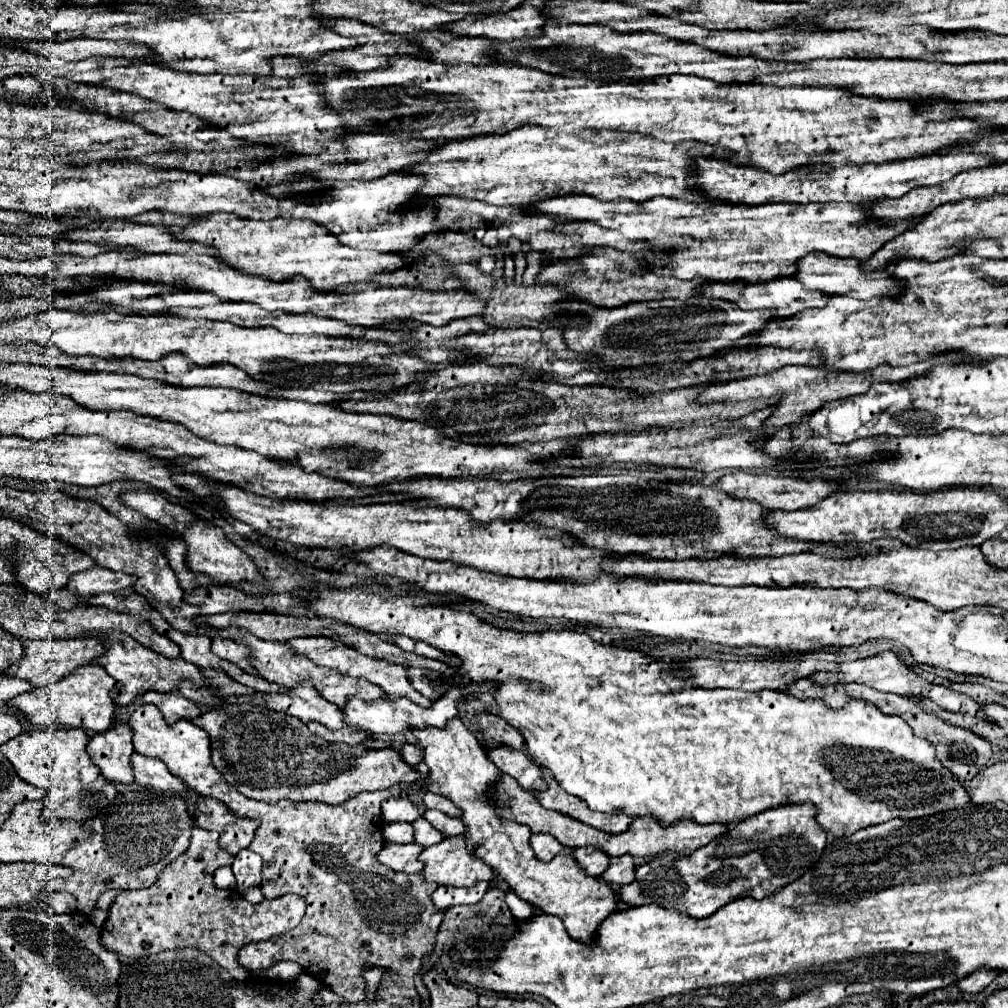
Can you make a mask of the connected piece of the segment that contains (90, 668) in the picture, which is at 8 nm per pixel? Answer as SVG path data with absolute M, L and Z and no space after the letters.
M90 663L90 665L82 665L80 669L74 669L68 677L52 685L14 697L12 701L8 701L8 705L22 711L32 725L38 725L42 729L70 727L70 729L84 729L84 731L92 729L100 733L112 725L116 715L116 705L110 699L110 691L114 687L118 687L118 681L112 679L104 667Z

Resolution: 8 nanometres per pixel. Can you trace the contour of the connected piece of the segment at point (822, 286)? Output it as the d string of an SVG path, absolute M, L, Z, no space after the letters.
M810 253L810 257L804 257L802 261L798 261L796 279L806 289L818 289L824 293L848 295L848 297L856 297L856 299L898 297L900 295L900 285L896 285L890 269L882 269L880 273L864 273L864 269L860 269L860 265L862 263L856 259L840 259L840 257L830 257L826 253Z

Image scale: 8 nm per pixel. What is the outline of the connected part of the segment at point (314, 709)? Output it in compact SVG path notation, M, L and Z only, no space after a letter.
M308 683L290 687L286 693L268 695L268 707L298 717L302 723L318 721L334 731L346 727L344 713L336 705L320 697L320 693L316 693L316 689Z

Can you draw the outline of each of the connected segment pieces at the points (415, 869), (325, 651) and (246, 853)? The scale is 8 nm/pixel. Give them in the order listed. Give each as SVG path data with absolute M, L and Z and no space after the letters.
M386 843L382 847L382 851L378 853L378 861L394 871L402 871L402 873L420 873L420 851L424 847L418 843L410 843L410 845L394 845L394 843Z
M300 637L300 639L294 639L292 647L296 649L296 653L300 655L306 655L308 659L312 659L316 665L322 665L322 667L330 667L330 669L336 669L340 671L342 675L350 675L350 677L360 677L360 679L366 679L374 685L378 685L380 689L384 689L384 697L386 699L400 699L400 697L408 697L410 701L422 705L422 707L428 707L432 701L424 695L420 695L408 681L406 677L406 669L400 667L400 665L392 665L388 661L382 661L382 659L376 659L376 657L368 657L368 655L362 655L358 653L356 649L352 649L350 645L342 643L342 641L336 641L336 639L328 639L328 637Z
M244 849L234 857L232 871L234 871L234 877L238 881L236 887L240 889L240 893L244 893L250 887L260 885L260 881L262 881L260 869L262 869L262 859L258 857L258 853L252 853L250 849Z

